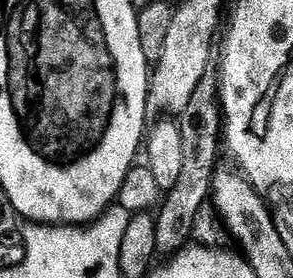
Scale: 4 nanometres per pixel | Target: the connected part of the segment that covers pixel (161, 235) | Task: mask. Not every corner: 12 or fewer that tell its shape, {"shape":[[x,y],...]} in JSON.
{"shape":[[203,76],[179,115],[183,169],[156,221],[156,250],[190,243],[223,150],[221,84]]}

